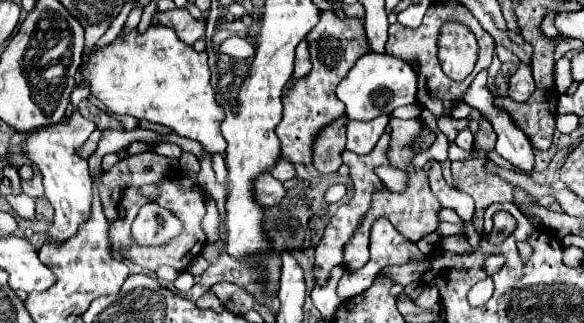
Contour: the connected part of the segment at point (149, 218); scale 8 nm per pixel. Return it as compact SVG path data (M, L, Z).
M154 202L144 204L132 224L132 236L140 246L166 244L176 238L178 232L182 232L182 222Z

